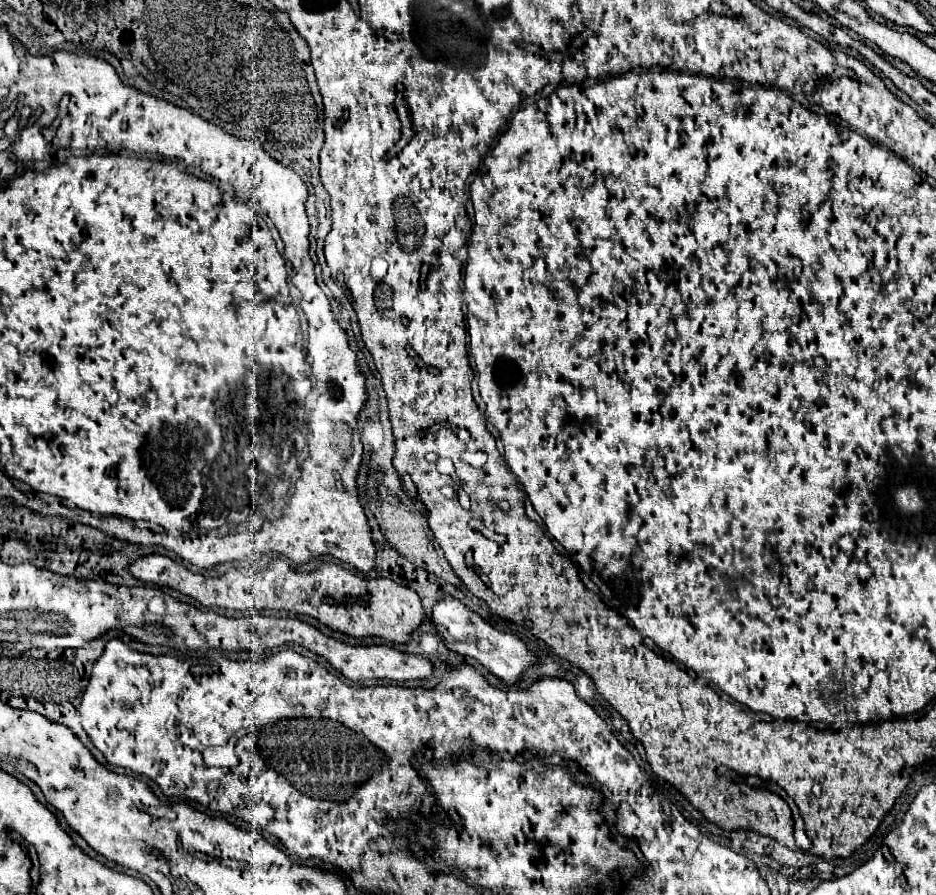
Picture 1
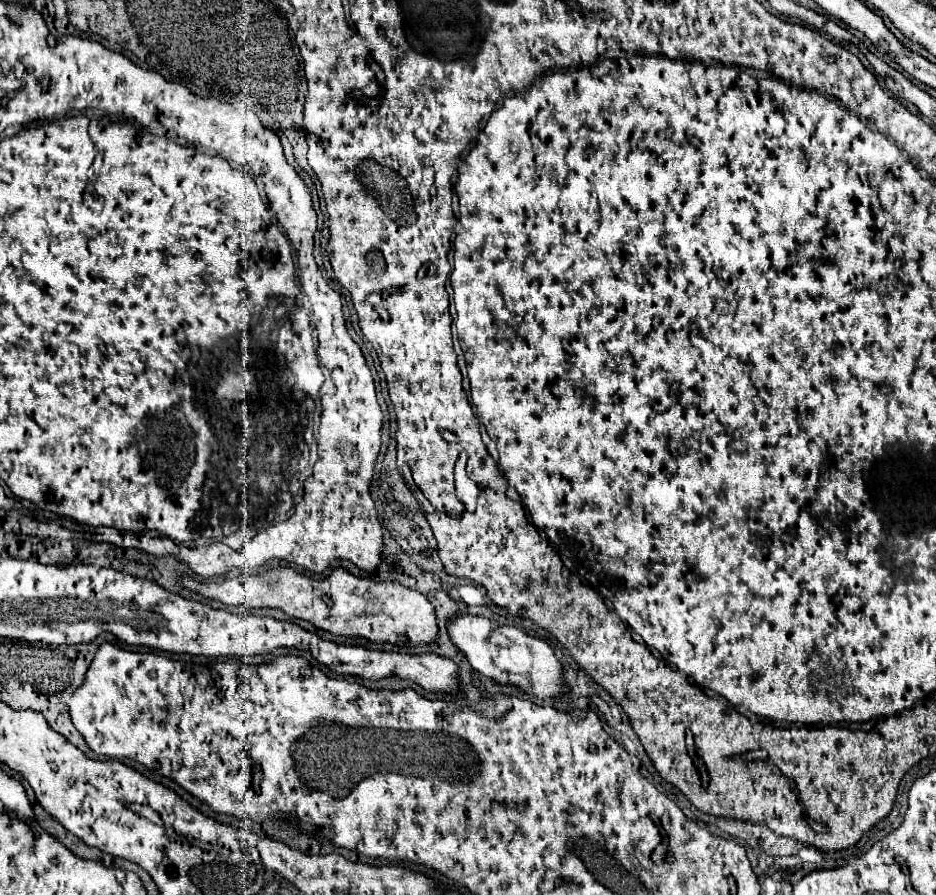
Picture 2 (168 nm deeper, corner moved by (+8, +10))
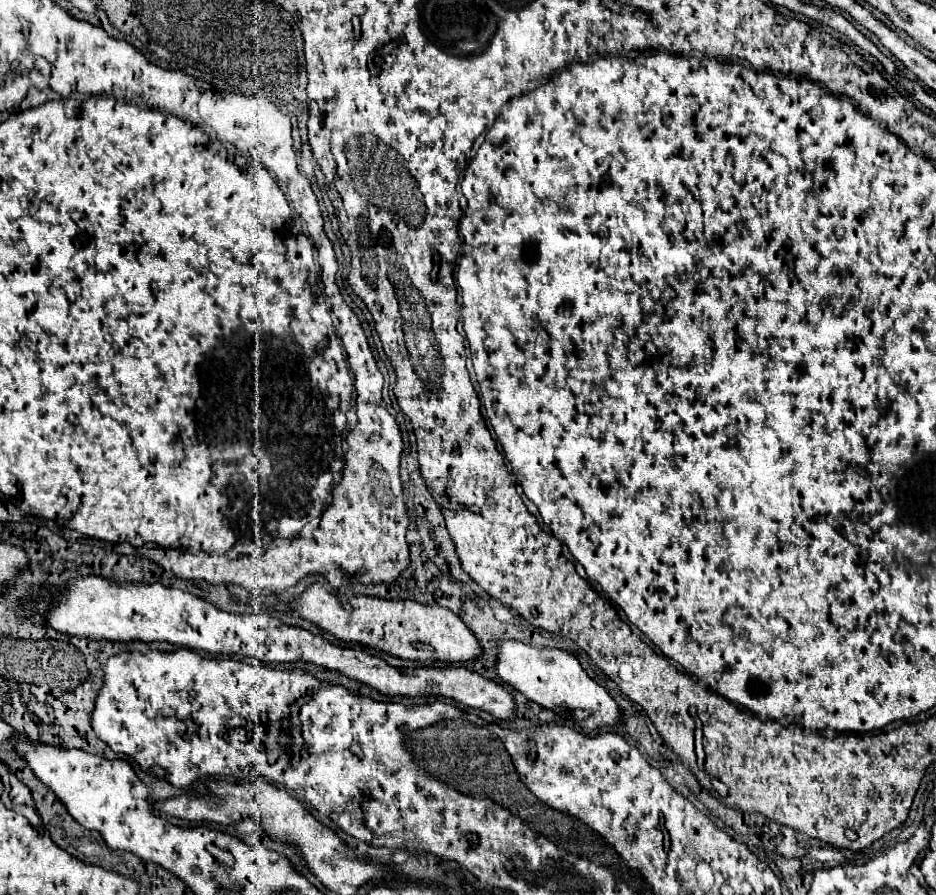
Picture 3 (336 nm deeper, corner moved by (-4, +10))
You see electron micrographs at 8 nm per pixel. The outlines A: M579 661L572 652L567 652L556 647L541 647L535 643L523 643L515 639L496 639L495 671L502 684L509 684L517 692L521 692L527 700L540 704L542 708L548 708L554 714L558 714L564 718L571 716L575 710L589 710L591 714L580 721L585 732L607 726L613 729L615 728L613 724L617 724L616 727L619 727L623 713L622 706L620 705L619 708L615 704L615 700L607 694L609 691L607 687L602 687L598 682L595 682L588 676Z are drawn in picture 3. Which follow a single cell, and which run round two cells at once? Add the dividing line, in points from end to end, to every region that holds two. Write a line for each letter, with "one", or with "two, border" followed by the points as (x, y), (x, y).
A: one

